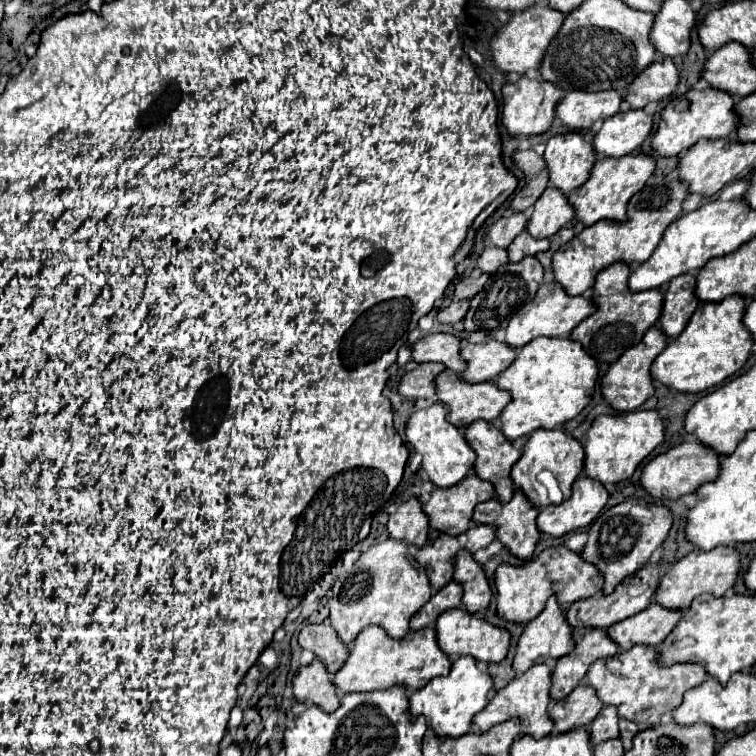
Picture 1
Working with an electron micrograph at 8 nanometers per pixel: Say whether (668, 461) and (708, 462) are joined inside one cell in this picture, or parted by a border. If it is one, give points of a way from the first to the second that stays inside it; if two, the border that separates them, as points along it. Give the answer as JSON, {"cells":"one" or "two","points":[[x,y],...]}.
{"cells":"one","points":[[679,453]]}

